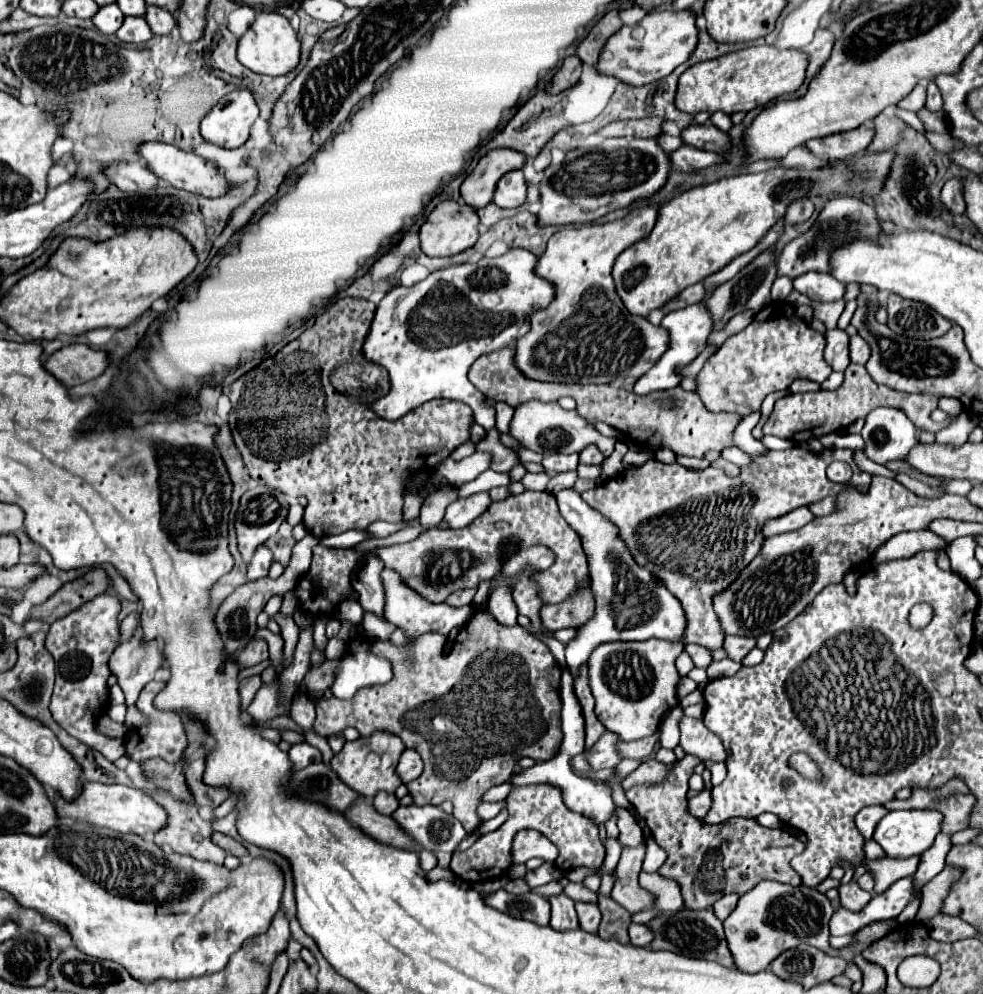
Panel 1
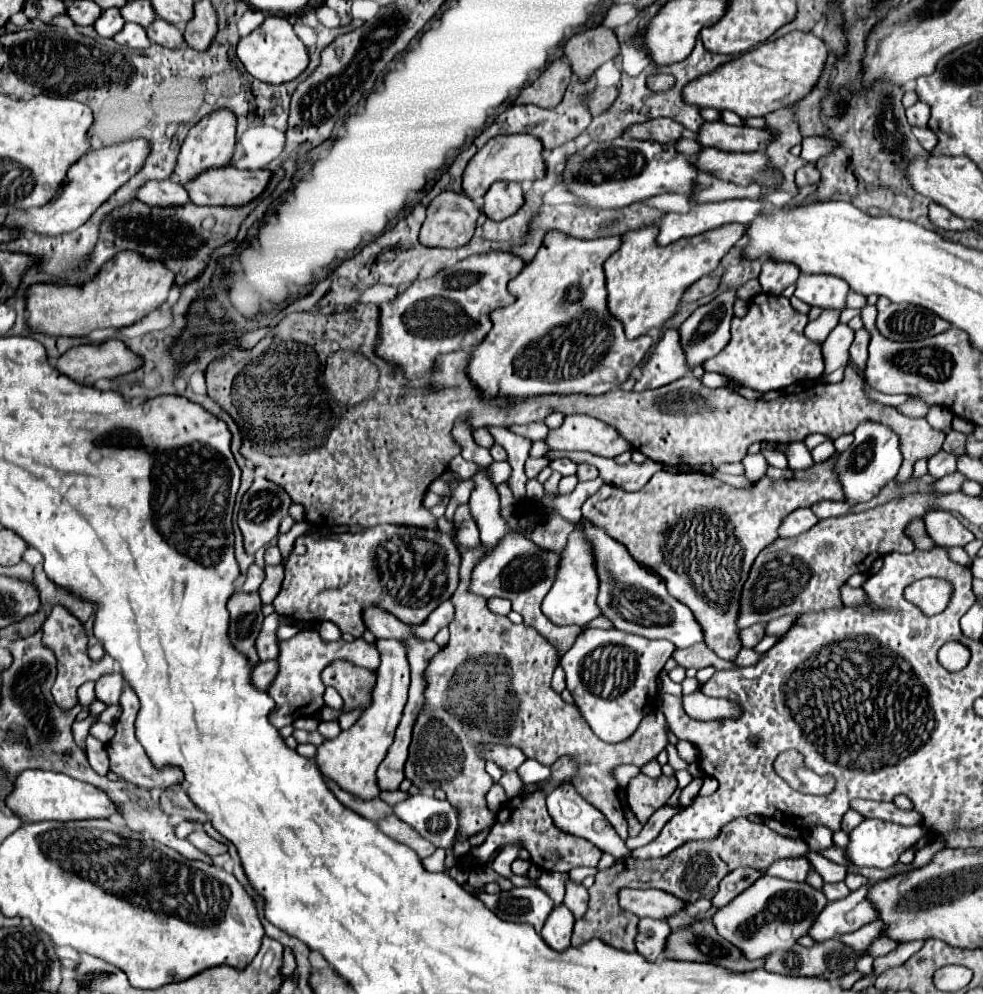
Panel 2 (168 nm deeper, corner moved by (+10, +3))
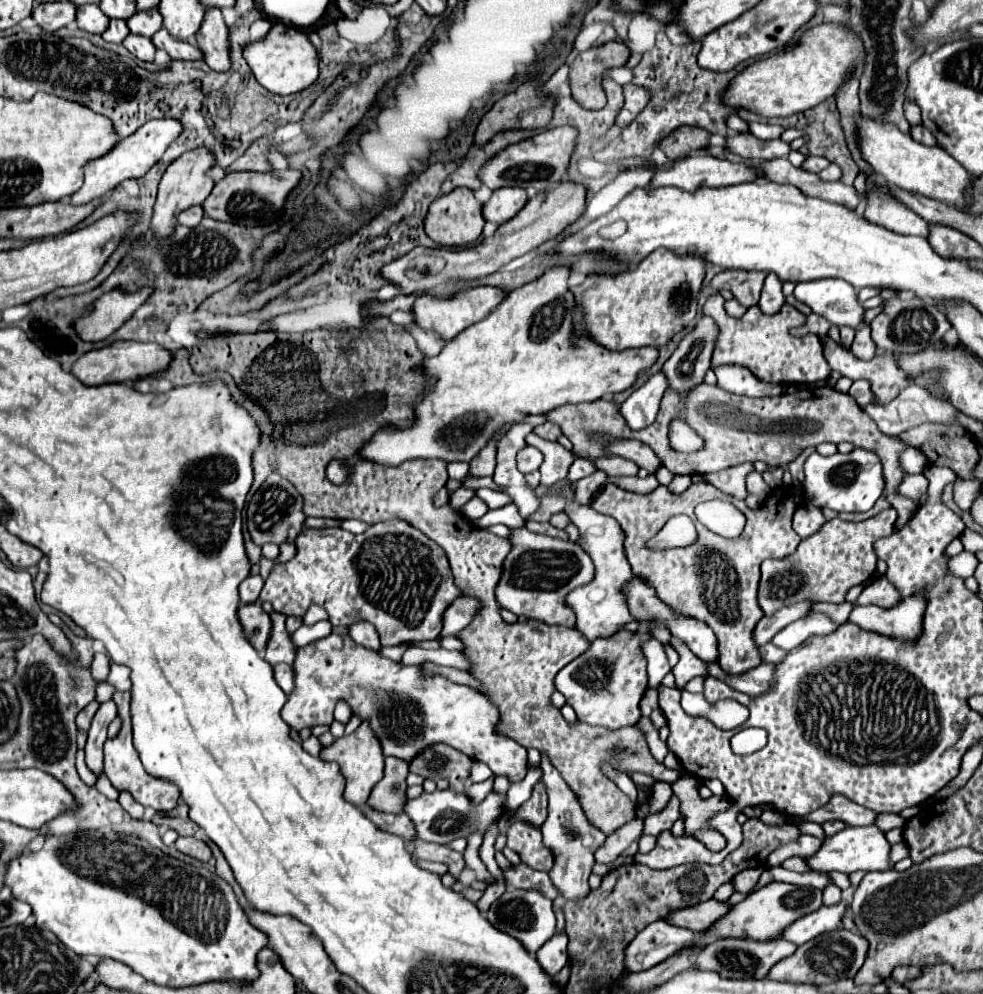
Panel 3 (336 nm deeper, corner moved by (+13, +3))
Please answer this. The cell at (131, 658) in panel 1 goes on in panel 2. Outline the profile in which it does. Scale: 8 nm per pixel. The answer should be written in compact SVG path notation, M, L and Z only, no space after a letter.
M113 674L113 676L103 676L97 684L95 684L95 692L97 692L97 698L101 702L105 702L107 706L111 704L119 704L119 696L121 696L121 690L125 688L125 680L121 674Z

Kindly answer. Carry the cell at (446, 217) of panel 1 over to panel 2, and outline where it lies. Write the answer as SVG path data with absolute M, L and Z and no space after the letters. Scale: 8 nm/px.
M445 190L429 204L419 240L425 246L461 248L473 238L479 216L481 210L469 196Z

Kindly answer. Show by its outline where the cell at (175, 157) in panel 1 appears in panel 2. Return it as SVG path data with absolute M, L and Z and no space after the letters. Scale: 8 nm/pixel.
M235 166L229 168L213 168L213 172L205 172L205 176L199 176L199 180L193 180L193 184L187 184L187 192L193 204L197 206L245 206L253 200L257 200L263 190L267 188L273 172L269 170L237 170Z

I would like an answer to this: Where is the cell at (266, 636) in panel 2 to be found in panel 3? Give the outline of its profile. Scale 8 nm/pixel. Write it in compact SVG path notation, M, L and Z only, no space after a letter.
M272 612L270 620L272 620L272 632L270 632L270 640L268 640L268 646L266 646L264 660L272 666L280 664L280 662L292 664L294 654L296 654L296 646L290 642L290 634L286 632L286 626L284 626L286 616Z

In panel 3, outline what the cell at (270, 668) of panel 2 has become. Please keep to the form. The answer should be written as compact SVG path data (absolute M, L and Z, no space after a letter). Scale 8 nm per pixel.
M276 664L276 668L274 668L274 678L276 678L276 684L278 684L286 694L290 694L292 682L294 682L292 666L288 666L288 664Z

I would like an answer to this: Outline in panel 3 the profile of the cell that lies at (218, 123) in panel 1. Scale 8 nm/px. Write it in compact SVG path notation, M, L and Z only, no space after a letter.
M196 148L196 150L190 150L190 152L184 152L178 160L174 160L162 180L160 180L160 186L158 186L158 198L156 198L156 206L154 206L154 216L152 216L152 224L150 224L150 230L158 236L168 236L174 226L176 226L176 214L180 214L182 210L194 206L194 204L202 204L212 186L214 186L214 180L210 176L210 170L216 166L216 156L214 152L210 152L208 148Z

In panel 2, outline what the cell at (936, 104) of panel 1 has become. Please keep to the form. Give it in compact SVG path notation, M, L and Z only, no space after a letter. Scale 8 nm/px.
M917 102L915 106L907 108L907 120L911 126L927 126L929 122L929 106L923 102Z

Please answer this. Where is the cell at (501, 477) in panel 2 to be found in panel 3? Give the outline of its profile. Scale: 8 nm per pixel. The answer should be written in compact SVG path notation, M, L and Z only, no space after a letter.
M450 462L450 464L448 464L448 476L454 478L454 480L456 480L456 478L462 480L462 478L466 478L468 468L470 468L468 462Z

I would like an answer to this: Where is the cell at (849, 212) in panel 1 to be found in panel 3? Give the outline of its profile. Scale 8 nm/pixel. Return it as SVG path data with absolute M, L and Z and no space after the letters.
M768 274L766 280L764 280L764 288L762 288L758 306L766 314L776 314L784 302L786 302L786 298L782 294L782 282L778 280L778 276Z

